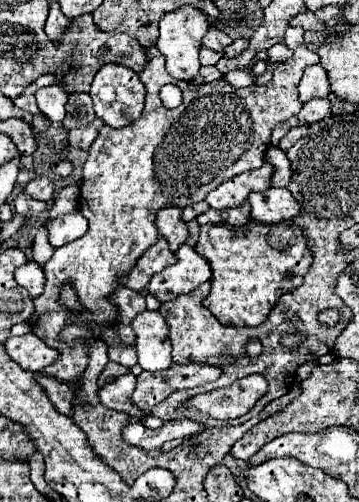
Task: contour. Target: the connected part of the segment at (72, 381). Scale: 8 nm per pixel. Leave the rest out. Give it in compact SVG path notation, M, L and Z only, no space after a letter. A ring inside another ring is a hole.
M155 56L147 62L145 70L139 74L141 82L145 84L147 98L145 98L145 108L141 118L137 118L133 124L127 128L101 128L99 136L89 148L87 162L83 166L83 186L79 190L79 210L83 216L89 220L89 230L83 238L73 240L53 252L53 256L45 262L45 290L41 296L37 296L35 302L35 312L29 318L31 332L39 336L49 348L59 350L59 360L51 364L49 368L43 368L41 374L61 380L61 384L69 384L73 388L79 388L81 376L87 368L89 354L87 354L87 342L77 340L77 342L63 342L61 340L61 330L71 324L71 310L65 308L59 302L61 286L71 284L77 300L81 304L83 312L83 324L89 328L91 338L99 340L101 338L101 328L105 326L115 326L117 324L117 306L111 302L111 296L117 288L121 288L121 278L129 274L129 270L135 268L137 260L151 248L160 234L155 225L156 213L163 206L189 206L193 202L205 200L205 196L215 190L219 184L235 178L241 172L255 170L263 166L265 152L271 142L271 130L279 124L289 120L291 116L299 114L301 102L299 102L299 92L297 88L277 88L277 84L267 84L267 86L247 86L247 88L233 88L225 84L223 80L203 84L203 86L191 86L189 82L171 78L165 70L165 58ZM163 84L177 84L183 92L183 104L167 110L161 100L159 100L159 90Z

